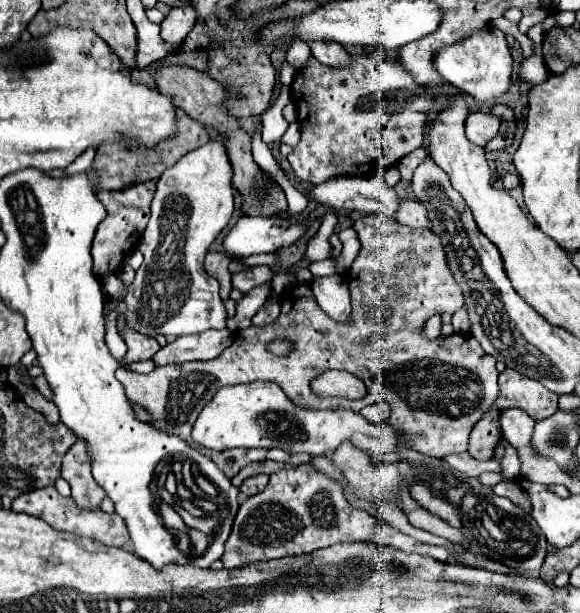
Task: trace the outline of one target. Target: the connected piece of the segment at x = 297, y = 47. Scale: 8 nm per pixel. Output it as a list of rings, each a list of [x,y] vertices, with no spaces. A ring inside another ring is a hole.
[[[294,40],[292,44],[290,44],[290,48],[288,48],[288,52],[286,52],[286,60],[294,66],[294,68],[302,68],[302,66],[306,66],[306,62],[310,60],[310,56],[312,56],[312,52],[310,52],[310,46],[306,44],[306,42],[298,42],[298,40]]]

